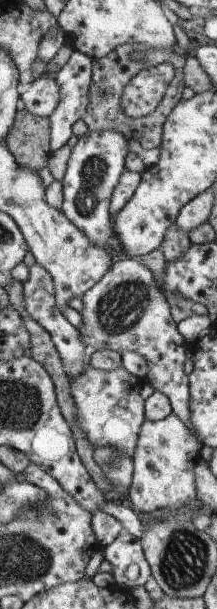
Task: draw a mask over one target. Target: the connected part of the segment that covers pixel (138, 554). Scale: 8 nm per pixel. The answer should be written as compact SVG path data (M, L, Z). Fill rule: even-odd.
M122 531L111 544L103 547L102 554L112 565L111 574L116 585L124 589L144 585L151 577L151 567L146 561L141 540L128 531Z

